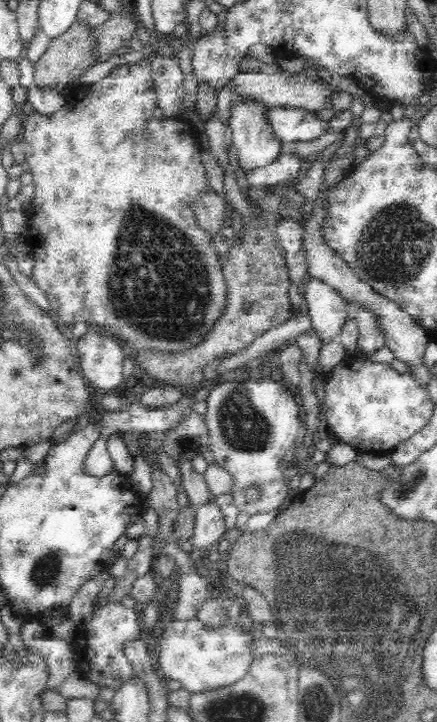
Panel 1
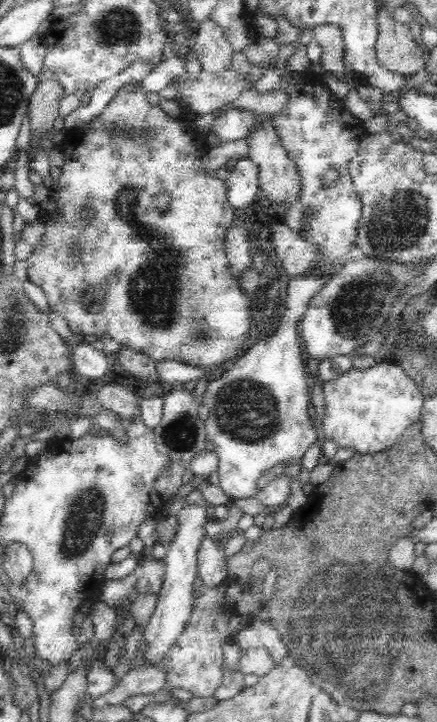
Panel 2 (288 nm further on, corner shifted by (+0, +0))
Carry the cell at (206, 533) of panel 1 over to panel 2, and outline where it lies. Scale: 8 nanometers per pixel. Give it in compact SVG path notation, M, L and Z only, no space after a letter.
M204 538L198 548L198 578L204 588L216 588L228 580L228 558L216 544L216 538Z

